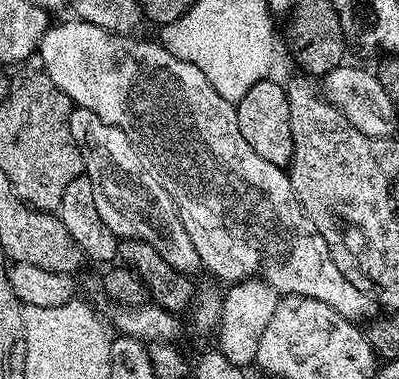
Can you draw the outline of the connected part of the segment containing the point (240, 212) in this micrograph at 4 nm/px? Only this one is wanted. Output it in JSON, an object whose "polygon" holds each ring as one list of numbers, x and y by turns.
{"polygon":[[79,21,71,22,60,23,57,27,56,24,49,26,48,32,42,37,38,48,38,60,40,59,41,65,44,66,41,67,43,74,48,75,50,81,54,81,54,85,58,85,58,89,62,89,62,93,66,93,66,97,70,97,75,106,90,109,90,113,98,113,98,117,102,117,104,123,122,129,122,133,126,133,126,137,130,137,133,145,139,147,148,156,152,166,159,171,161,179,164,180,166,193,170,193,170,197,178,209,178,217,182,221,186,233,190,233,190,241,194,241,194,249,198,249,200,265,205,272,208,270,210,274,225,279,225,284,228,285,239,283,242,279,259,276,281,296,301,295,310,297,314,301,322,301,326,305,330,305,330,309,334,309,334,313,342,313,342,317,353,321,361,321,360,319,368,321,377,314,376,300,367,291,358,289,350,281,346,281,346,277,342,277,342,273,338,273,338,265,334,265,334,257,330,257,330,249,326,245,322,233,318,233,318,229,314,229,314,221,310,221,310,217,306,217,304,208,296,200,292,182,288,180,287,170,283,167,275,167,273,163,266,161,266,157,258,157,258,153,254,153,254,149,250,149,250,145,246,145,246,137,242,137,242,133,238,129,238,117,233,100,222,97,218,93,218,89,214,89,214,85,210,85,210,81,206,81,206,73,202,73,202,69,198,69,198,65,190,65,190,61,182,61,178,57,174,57,174,53,166,50,164,44,159,41,147,43,146,40,136,39,137,37,132,35,115,35,113,31,107,31,98,25]]}

